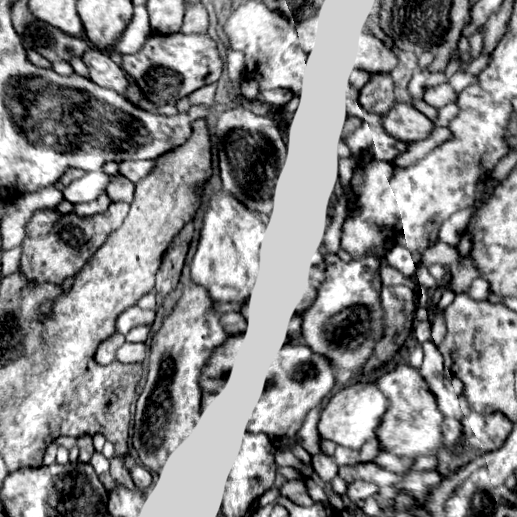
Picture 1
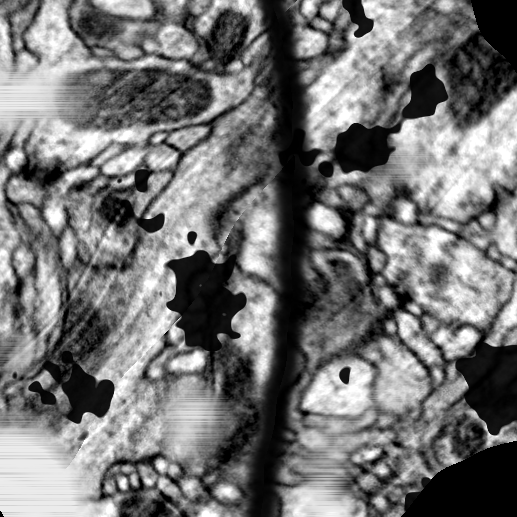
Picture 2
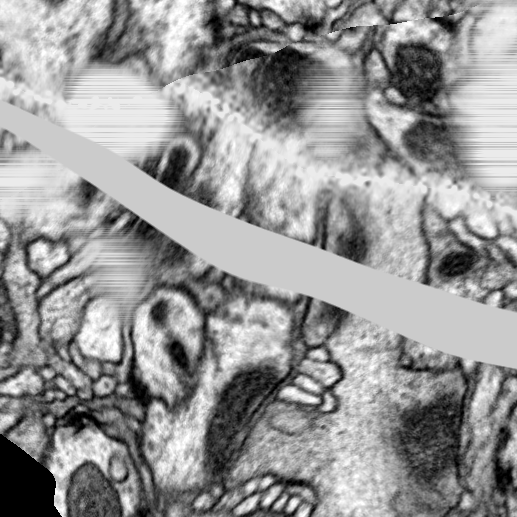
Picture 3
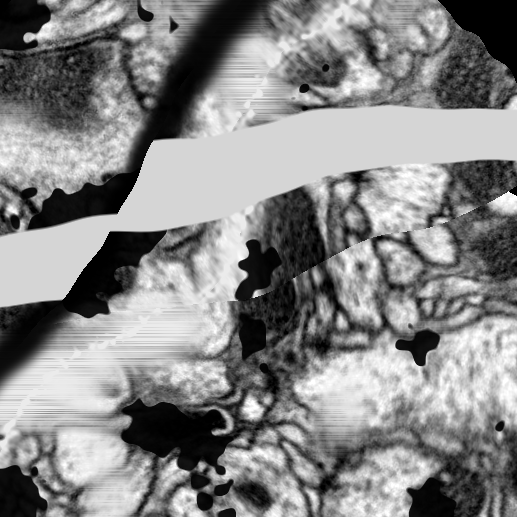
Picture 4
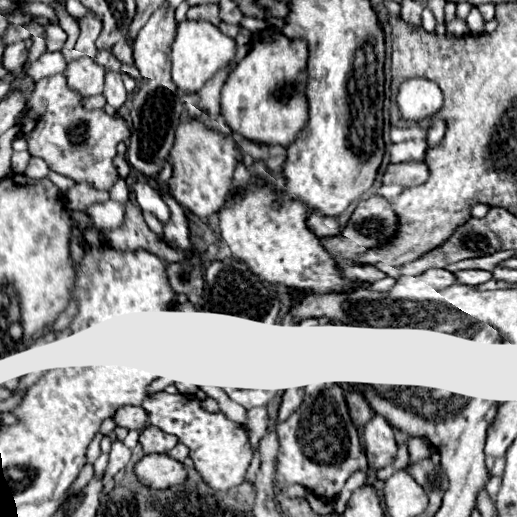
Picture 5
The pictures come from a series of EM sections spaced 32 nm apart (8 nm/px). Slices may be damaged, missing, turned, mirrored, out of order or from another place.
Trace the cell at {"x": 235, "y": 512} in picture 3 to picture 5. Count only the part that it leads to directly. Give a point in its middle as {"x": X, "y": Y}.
{"x": 437, "y": 1}

